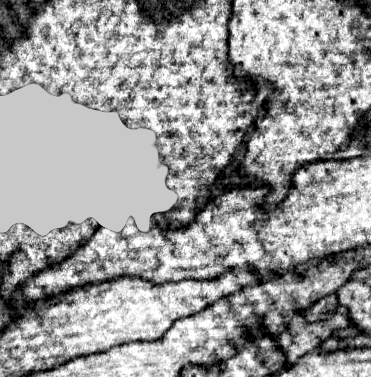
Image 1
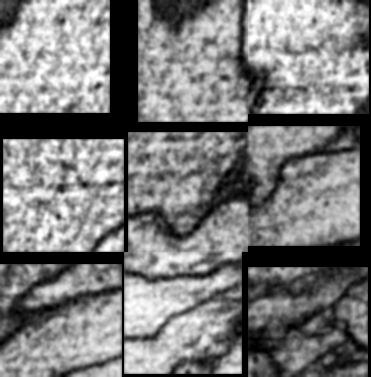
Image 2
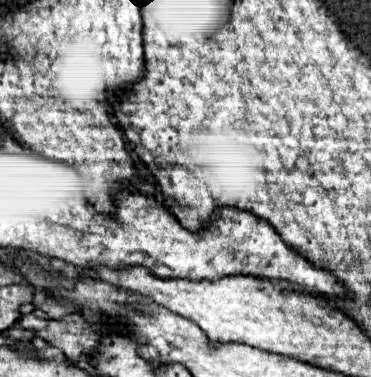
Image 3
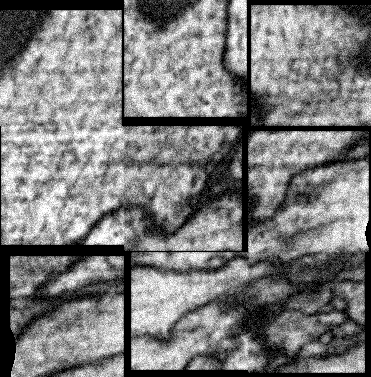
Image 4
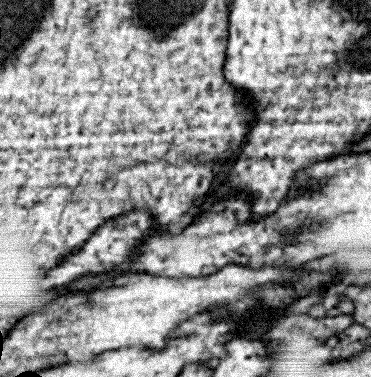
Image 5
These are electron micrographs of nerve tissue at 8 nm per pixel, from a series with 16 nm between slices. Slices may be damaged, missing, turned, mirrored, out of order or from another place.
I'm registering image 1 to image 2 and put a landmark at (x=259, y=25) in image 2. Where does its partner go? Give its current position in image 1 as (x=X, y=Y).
(x=261, y=37)

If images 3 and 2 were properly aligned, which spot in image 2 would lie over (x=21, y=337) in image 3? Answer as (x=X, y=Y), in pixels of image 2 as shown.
(x=346, y=352)

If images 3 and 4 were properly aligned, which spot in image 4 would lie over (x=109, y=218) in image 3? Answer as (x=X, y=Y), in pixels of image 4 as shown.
(x=259, y=223)

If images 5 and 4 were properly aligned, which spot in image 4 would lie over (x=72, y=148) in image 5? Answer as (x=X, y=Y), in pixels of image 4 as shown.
(x=72, y=141)

